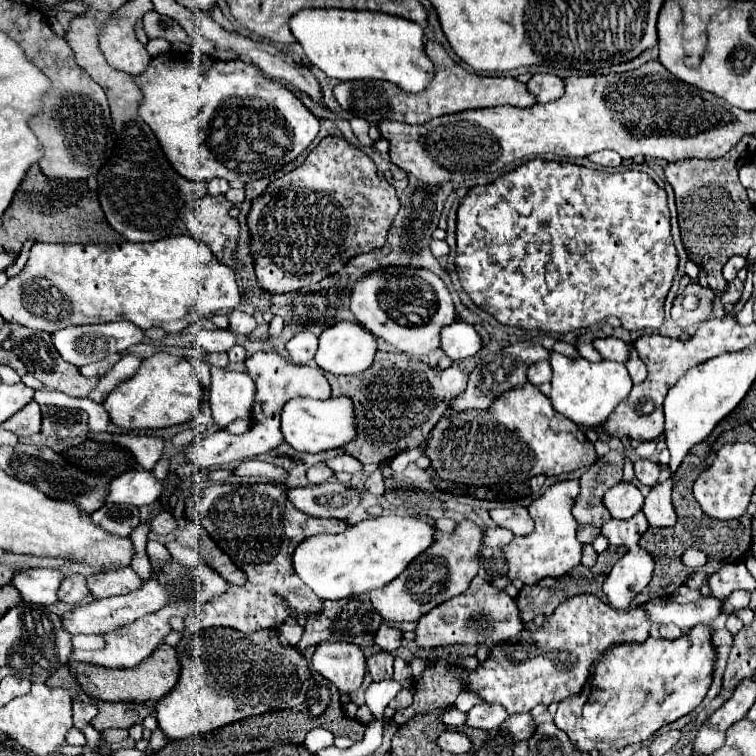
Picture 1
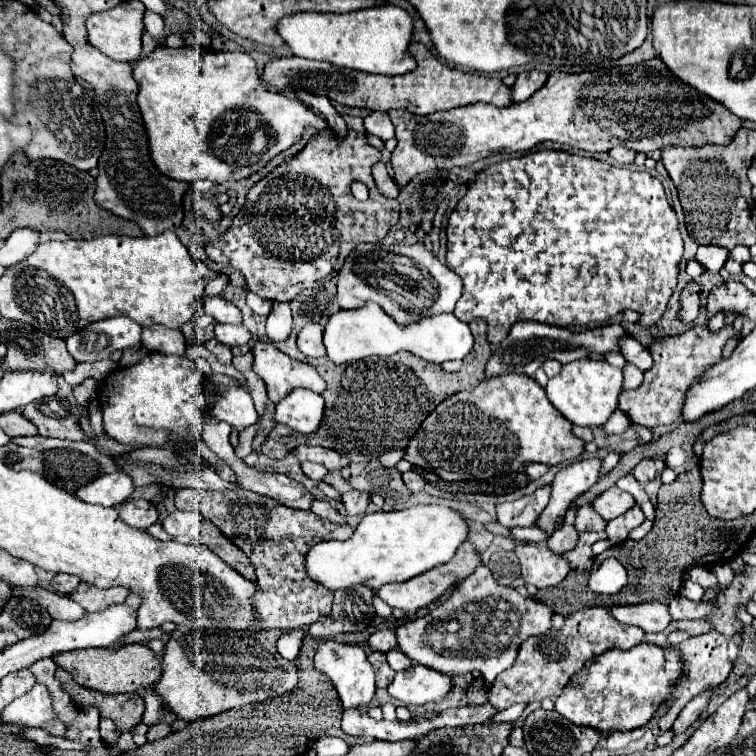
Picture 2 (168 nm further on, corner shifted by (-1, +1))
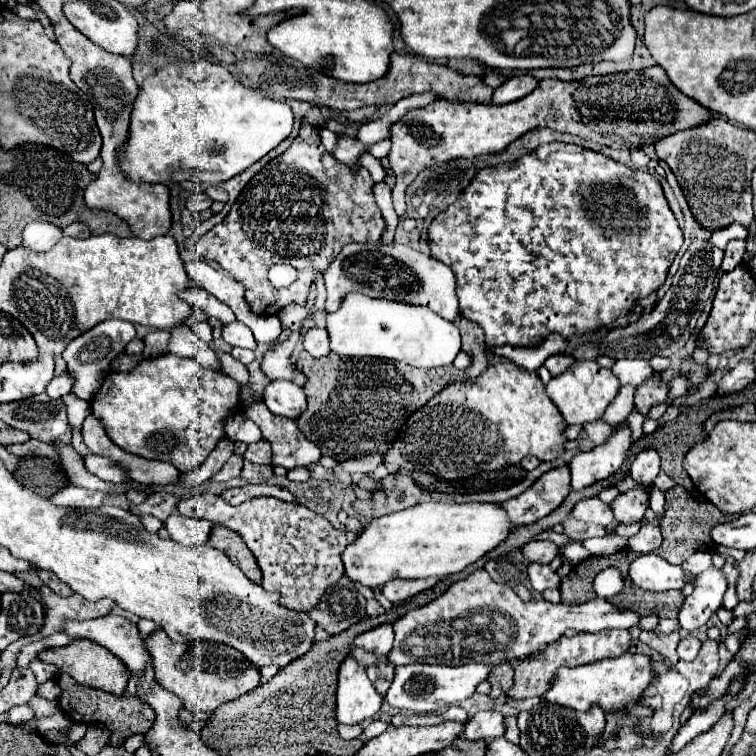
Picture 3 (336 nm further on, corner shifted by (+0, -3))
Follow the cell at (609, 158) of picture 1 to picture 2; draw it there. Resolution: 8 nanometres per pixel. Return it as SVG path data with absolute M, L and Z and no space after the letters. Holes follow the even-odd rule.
M615 147L615 149L609 151L609 157L615 159L617 163L629 165L629 163L633 161L633 157L635 157L635 151L631 151L631 149L627 149L627 147Z

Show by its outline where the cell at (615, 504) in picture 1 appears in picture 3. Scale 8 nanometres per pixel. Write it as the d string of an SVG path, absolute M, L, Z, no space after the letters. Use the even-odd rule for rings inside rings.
M598 497L592 499L582 499L572 507L570 517L578 519L578 521L586 521L586 523L598 523L598 525L610 525L614 521L612 509L608 503L600 501Z

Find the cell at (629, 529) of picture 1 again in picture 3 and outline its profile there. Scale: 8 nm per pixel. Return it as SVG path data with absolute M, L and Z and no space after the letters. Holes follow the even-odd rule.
M636 485L636 487L620 493L610 503L616 521L624 523L624 525L642 521L646 509L648 509L648 497L650 497L650 487L642 487L642 485Z

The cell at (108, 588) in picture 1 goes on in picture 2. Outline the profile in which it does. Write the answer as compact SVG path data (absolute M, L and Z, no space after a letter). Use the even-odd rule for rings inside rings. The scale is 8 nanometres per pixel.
M81 583L75 593L71 593L71 599L75 599L83 609L87 611L99 611L113 603L123 603L129 595L127 587L111 587L111 589L95 589L95 585Z

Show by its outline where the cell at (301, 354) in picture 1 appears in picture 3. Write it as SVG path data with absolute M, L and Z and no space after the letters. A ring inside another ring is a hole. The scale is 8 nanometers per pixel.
M314 327L304 335L304 349L314 357L324 357L326 353L330 353L328 343L330 343L330 339L328 339L328 331L326 329Z

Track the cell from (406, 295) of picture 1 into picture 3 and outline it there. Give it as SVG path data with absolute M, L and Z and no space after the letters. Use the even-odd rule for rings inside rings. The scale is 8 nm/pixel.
M346 245L324 271L324 285L328 291L326 311L332 313L340 307L342 299L350 291L364 293L368 297L386 297L398 299L414 305L426 305L436 311L446 321L454 321L458 317L458 297L456 297L456 279L450 267L436 261L430 255L424 255L406 245Z

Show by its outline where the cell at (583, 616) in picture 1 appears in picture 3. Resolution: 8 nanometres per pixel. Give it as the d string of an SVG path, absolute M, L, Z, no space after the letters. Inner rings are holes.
M612 629L612 631L598 631L598 633L578 633L574 637L566 637L562 635L558 641L550 643L542 653L538 653L534 657L534 661L524 659L522 663L516 665L516 673L514 673L514 685L512 689L506 693L512 699L526 699L526 697L542 697L548 687L550 687L550 679L554 677L554 673L558 671L558 667L566 665L566 667L578 667L578 665L586 665L590 661L600 661L600 659L608 659L608 657L620 657L628 651L630 647L630 633L626 629Z

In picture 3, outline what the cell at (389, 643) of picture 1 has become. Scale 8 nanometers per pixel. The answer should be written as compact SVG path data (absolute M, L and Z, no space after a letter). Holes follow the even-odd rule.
M380 625L378 629L370 629L366 633L360 633L354 639L354 645L360 649L366 649L378 657L386 657L392 649L392 641L394 641L392 625Z

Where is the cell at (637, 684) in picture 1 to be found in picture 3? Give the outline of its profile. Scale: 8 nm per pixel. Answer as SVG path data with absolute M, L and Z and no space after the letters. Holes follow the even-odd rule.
M626 653L622 657L616 657L614 661L602 659L580 667L562 667L554 675L554 681L550 689L546 691L546 701L558 703L576 711L588 711L590 705L600 705L604 711L620 711L628 701L636 701L642 697L644 689L652 681L652 667L650 657L646 655L632 655Z

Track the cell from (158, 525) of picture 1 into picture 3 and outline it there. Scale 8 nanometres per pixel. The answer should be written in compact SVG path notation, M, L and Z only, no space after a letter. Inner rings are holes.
M178 513L170 515L164 525L166 525L170 537L178 543L184 543L184 545L206 545L210 531L212 531L210 521L188 519Z

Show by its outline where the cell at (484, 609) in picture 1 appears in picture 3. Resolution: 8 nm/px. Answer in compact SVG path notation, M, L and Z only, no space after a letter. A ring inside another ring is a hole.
M480 569L468 575L464 581L452 583L452 587L442 593L432 603L420 607L420 611L410 609L406 615L402 615L398 621L394 621L394 647L388 653L388 663L398 665L410 665L410 663L440 663L440 665L464 665L468 661L480 661L490 665L500 663L514 663L522 657L526 657L530 651L544 649L548 643L562 637L566 631L584 631L584 633L598 633L602 629L630 629L638 627L640 615L634 611L618 609L616 605L608 603L602 597L596 597L582 605L552 605L548 601L522 601L512 587L506 583L496 583L490 579L490 575ZM434 637L438 641L438 647L426 647L426 639Z

